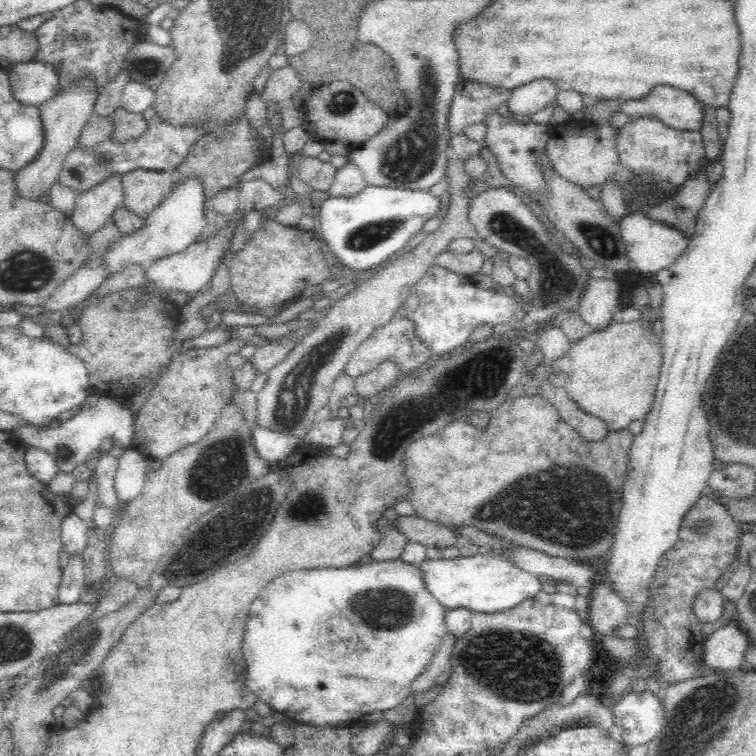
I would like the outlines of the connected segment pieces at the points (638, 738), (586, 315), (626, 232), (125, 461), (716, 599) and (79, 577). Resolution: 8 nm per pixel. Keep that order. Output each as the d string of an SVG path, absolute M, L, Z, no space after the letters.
M646 688L635 692L628 689L622 694L622 699L613 707L612 713L617 735L628 747L657 741L665 722L663 690L652 692Z
M593 279L578 313L588 326L604 332L615 323L614 316L621 308L618 283L614 279Z
M626 215L622 220L622 235L628 243L628 255L635 268L642 272L657 272L668 268L688 246L691 236L674 225L653 219L651 216Z
M125 448L119 456L119 466L114 487L120 498L128 499L140 494L144 479L148 473L147 457L136 449Z
M715 585L700 587L693 595L692 606L690 609L696 620L701 624L714 622L722 616L724 609L724 600L727 597L724 596L722 589L716 588Z
M83 552L70 554L68 564L66 564L65 574L58 591L59 603L74 604L80 600L81 594L84 592L84 580L87 565L83 556Z

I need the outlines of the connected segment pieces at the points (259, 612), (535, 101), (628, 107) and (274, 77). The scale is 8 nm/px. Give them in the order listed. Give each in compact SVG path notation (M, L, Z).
M402 558L394 560L374 560L366 564L352 564L351 566L333 568L295 569L284 572L266 585L258 599L251 607L250 622L245 626L246 632L242 642L242 652L247 666L247 686L258 695L259 700L268 704L276 712L281 712L289 721L308 723L314 726L347 726L353 719L377 710L382 712L394 708L408 696L412 682L423 674L430 666L434 654L438 652L441 638L447 628L445 626L445 609L430 592L421 568L421 564L406 562Z
M536 78L513 88L508 100L509 108L516 115L532 115L554 105L560 89L560 82L556 78Z
M658 86L649 98L623 100L621 110L628 115L654 113L671 128L701 133L707 106L687 91Z
M288 62L273 69L265 87L265 95L276 102L292 99L301 87L301 77L294 66Z

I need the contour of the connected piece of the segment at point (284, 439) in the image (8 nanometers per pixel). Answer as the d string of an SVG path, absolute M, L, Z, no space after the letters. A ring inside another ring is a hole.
M268 427L254 428L254 443L262 457L272 462L285 461L288 456L302 448L304 439L288 431L278 431Z

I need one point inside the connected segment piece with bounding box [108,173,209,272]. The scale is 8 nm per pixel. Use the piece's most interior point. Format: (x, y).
(177, 222)

